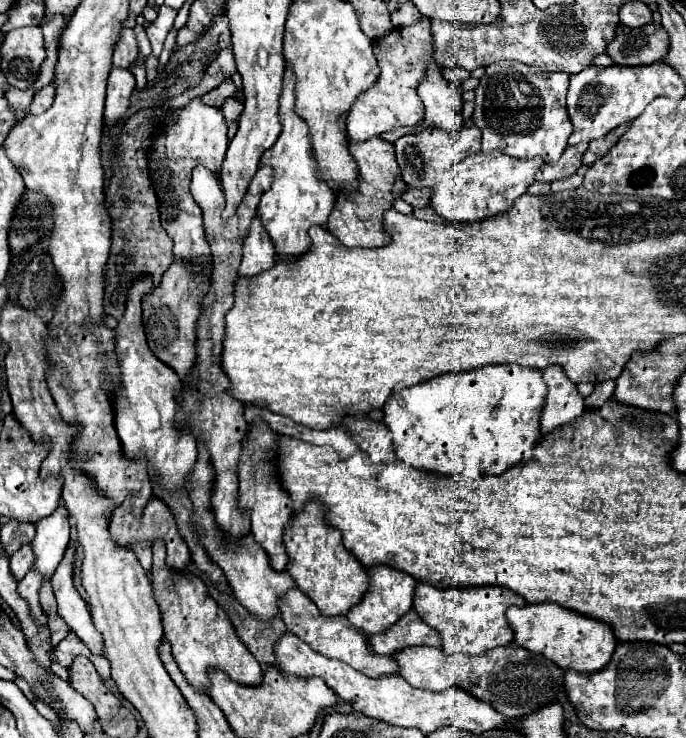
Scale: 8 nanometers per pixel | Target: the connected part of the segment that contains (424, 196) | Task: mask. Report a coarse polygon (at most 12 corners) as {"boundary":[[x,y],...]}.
{"boundary":[[411,188],[401,196],[411,206],[427,206],[431,188]]}

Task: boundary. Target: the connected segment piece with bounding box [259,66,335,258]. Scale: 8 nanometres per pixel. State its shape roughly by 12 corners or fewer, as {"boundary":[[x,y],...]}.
{"boundary":[[285,68],[281,136],[261,158],[275,182],[259,216],[277,256],[295,258],[327,222],[335,192],[319,176],[309,126]]}

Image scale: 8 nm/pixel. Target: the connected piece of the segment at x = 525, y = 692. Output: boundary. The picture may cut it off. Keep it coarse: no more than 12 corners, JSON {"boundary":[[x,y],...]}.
{"boundary":[[517,644],[395,654],[411,686],[459,686],[509,720],[559,700],[563,668]]}

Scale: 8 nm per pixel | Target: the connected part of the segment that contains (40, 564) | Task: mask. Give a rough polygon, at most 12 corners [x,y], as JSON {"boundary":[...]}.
{"boundary":[[67,510],[35,524],[31,542],[41,578],[51,578],[69,546]]}

